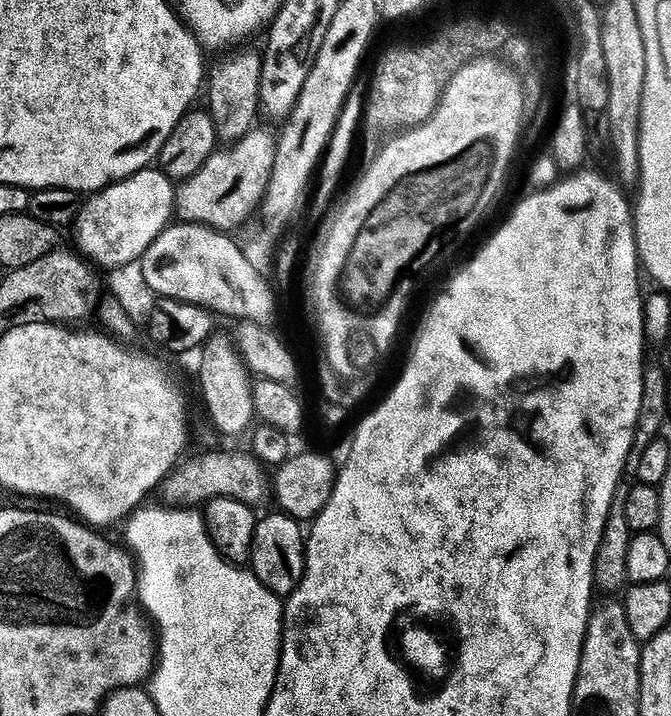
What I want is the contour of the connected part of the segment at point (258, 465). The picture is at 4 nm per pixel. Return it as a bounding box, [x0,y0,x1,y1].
[162,452,270,506]

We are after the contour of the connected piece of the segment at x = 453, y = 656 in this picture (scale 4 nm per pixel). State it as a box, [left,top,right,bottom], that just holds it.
[388,612,464,692]

